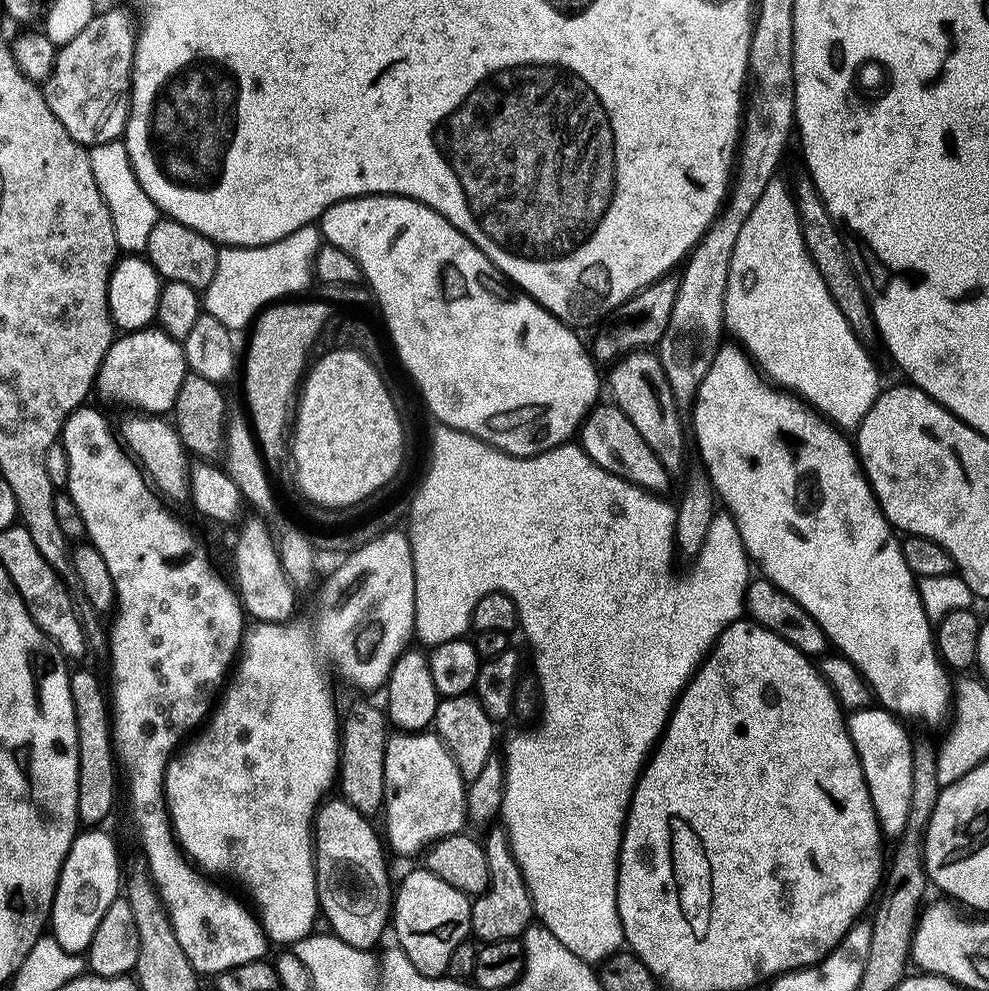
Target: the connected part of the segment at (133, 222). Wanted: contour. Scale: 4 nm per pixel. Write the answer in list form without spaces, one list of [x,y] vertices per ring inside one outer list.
[[[120,140],[103,144],[89,151],[90,166],[94,166],[94,178],[98,182],[98,190],[102,190],[102,198],[106,198],[106,206],[110,206],[110,214],[114,218],[114,234],[118,234],[118,246],[121,253],[147,253],[150,234],[154,234],[154,226],[162,219],[158,205],[142,190],[142,182],[138,182],[138,174],[134,174],[134,166],[130,162],[128,147]]]

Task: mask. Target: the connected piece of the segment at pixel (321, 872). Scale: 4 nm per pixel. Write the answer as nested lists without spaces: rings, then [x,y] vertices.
[[[325,810],[317,811],[316,813],[316,823],[314,825],[314,851],[316,853],[316,881],[318,882],[318,898],[320,899],[320,910],[323,916],[323,919],[326,921],[328,919],[328,924],[330,927],[331,935],[336,936],[341,940],[342,942],[346,942],[346,946],[354,946],[354,950],[362,950],[363,952],[372,952],[373,949],[375,949],[375,944],[379,942],[380,939],[384,936],[384,931],[389,931],[390,925],[392,923],[392,913],[394,911],[394,880],[392,884],[392,876],[390,873],[388,873],[388,860],[386,857],[384,857],[384,852],[386,853],[386,844],[385,841],[382,839],[381,833],[378,831],[376,833],[376,828],[371,819],[369,817],[364,816],[361,814],[361,812],[353,812],[351,810],[343,810],[344,812],[324,812]]]

